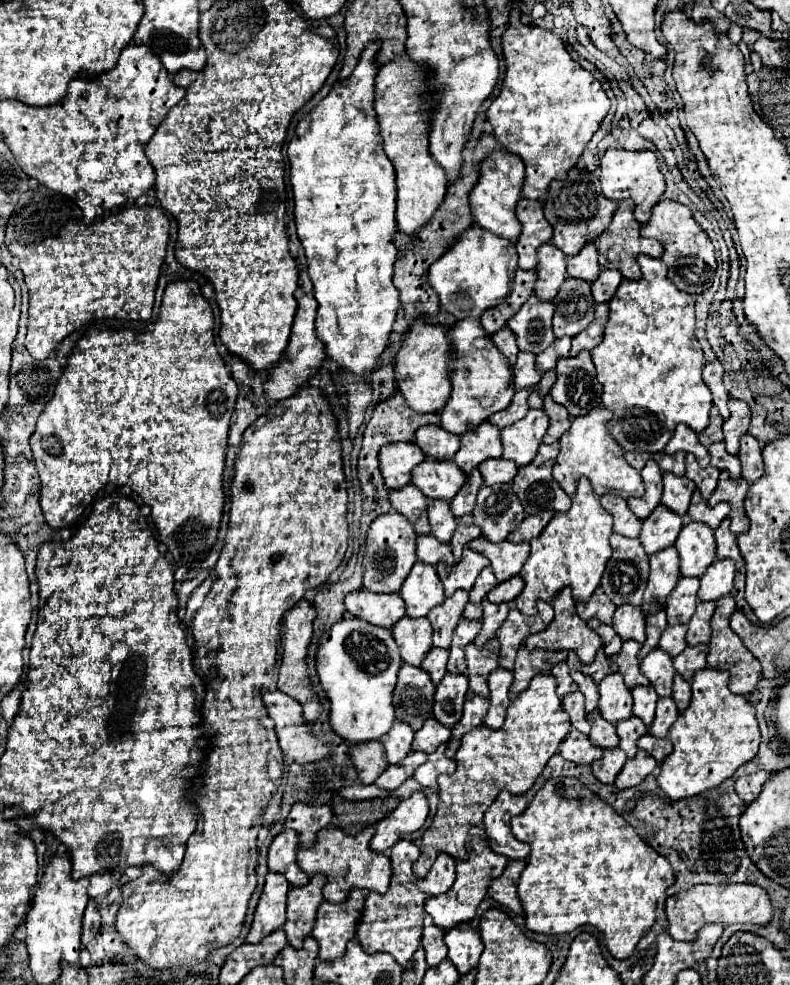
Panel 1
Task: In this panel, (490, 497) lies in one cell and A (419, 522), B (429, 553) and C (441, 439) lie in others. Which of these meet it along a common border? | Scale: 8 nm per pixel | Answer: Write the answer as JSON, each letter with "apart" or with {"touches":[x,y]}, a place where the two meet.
{"A":"apart","B":"apart","C":"apart"}

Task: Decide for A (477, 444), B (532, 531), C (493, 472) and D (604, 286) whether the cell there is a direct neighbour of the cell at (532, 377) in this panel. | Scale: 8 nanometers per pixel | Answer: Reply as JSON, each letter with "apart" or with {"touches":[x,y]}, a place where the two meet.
{"A":"apart","B":"apart","C":"apart","D":"apart"}

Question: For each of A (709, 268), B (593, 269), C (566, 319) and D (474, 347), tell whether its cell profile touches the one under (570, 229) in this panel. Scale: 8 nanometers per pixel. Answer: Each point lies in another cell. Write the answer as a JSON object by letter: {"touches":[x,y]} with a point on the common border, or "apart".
{"A":"apart","B":{"touches":[581,249]},"C":"apart","D":"apart"}

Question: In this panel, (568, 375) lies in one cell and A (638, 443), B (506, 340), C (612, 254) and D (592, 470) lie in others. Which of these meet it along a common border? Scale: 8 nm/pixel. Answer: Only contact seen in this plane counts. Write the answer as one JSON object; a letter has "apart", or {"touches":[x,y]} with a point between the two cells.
{"A":{"touches":[597,378]},"B":"apart","C":"apart","D":{"touches":[589,413]}}

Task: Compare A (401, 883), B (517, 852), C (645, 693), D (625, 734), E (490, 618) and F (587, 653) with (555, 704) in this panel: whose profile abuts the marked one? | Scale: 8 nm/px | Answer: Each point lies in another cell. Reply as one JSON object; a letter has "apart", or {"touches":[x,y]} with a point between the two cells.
{"A":{"touches":[431,865]},"B":{"touches":[495,799]},"C":"apart","D":"apart","E":"apart","F":"apart"}

